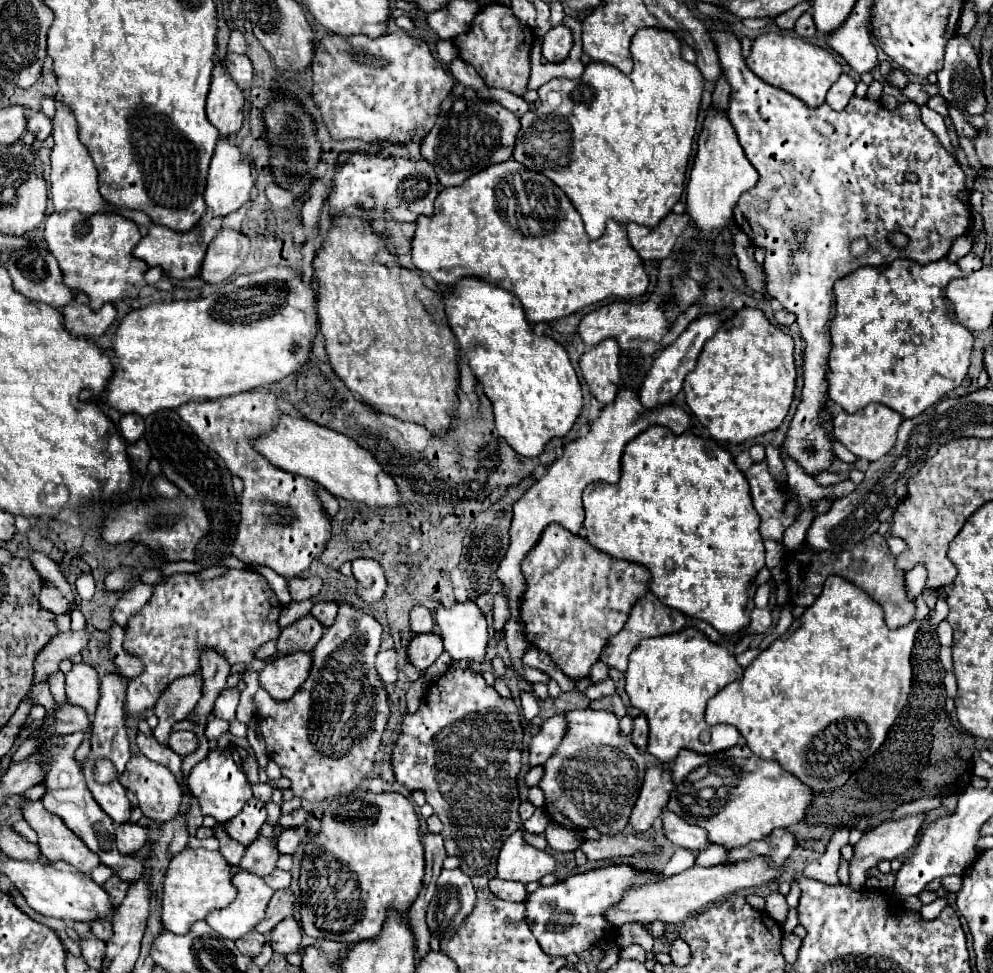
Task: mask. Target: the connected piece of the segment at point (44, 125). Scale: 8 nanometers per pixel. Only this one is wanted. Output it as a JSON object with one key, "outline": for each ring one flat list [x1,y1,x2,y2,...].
{"outline":[[31,112,27,114,27,132,31,132,37,140,45,140,51,134,51,122,43,112]]}

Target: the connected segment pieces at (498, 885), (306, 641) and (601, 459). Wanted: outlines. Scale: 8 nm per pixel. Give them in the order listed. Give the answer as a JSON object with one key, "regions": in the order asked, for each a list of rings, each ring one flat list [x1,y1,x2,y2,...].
{"regions":[[[499,878,489,880,489,890,491,890,491,894,499,896,501,900,509,900,509,902,523,902,527,896,525,884,507,882,507,880,499,880]],[[313,616,299,618,295,624,281,630,277,638,277,652,279,654,311,652,317,640,323,636,323,630,325,628]],[[621,388,617,394,617,400,607,404,601,410,601,416,591,422,591,430,585,438,577,438,571,444,565,446,565,452,559,460,555,460,549,468,547,474,537,480,515,504,513,504,513,520,511,520,511,530,509,530,509,548,503,556,503,560,499,562,497,568,497,578,503,584,503,594,507,598,507,606,509,606,509,620,505,622,505,642,509,648,509,656,511,656,511,664,515,668,515,672,535,684,535,682,547,682,549,676,537,668,531,668,527,664,523,664,523,654,527,652,527,648,531,646,525,638,523,632,523,620,519,614,519,606,521,606,521,598,525,594,525,578,521,574,521,562,527,556,527,552,531,552,531,548,539,542,543,530,553,524,559,522,563,528,567,528,571,534,579,534,581,526,583,526,583,506,581,506,581,494,583,490,593,484,593,482,605,482,605,484,615,484,619,482,621,476,621,454,625,450,625,444,631,442,637,434,641,434,643,430,647,430,649,426,659,424,659,426,667,426,671,428,675,434,683,434,687,430,691,430,691,418,687,416,685,410,681,410,679,406,667,404,667,406,659,406,655,410,645,410,639,402,639,394,635,388]]]}

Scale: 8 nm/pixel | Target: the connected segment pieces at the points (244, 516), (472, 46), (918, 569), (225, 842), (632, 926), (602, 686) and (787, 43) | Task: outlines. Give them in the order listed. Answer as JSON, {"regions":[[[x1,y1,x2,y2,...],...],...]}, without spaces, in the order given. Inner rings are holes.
{"regions":[[[251,390,203,404,183,404,177,412,191,426,195,436,215,450,225,460,231,474,239,476,245,484,241,494,241,524,231,554,241,562,271,566,287,580,301,576,301,572,325,550,325,544,331,538,331,520,315,496,317,484,313,480,279,470,253,450,253,436,257,438,261,432,271,430,281,416,277,396,267,390],[281,504,295,512,295,522,289,526,277,522,271,524,275,510]],[[487,4,475,16,469,32,455,38,459,56,469,62,489,88,503,88,517,96,527,92,533,30,515,18,513,10,503,4]],[[915,566,911,572,905,574,905,592,909,598,917,598,923,592,927,578,927,570,923,566]],[[215,830,215,838,219,840,219,852,223,854,223,858,231,864,231,866,237,866,241,856,243,856,243,848,239,842,235,842,233,838,229,838,223,830]],[[627,923,619,927,617,931,617,944,620,949,632,944,639,944,645,951,654,953,653,941,653,937,641,923]],[[601,680,601,682,595,682,591,684,585,692,583,692,589,700,599,700,599,698,605,698,605,696,613,696,615,694,615,684,613,680]],[[761,34,753,40,751,46,751,54,747,58,747,66,751,68,751,72,755,72,763,82,777,86,793,96,797,96,799,100,803,100,807,106,817,108,825,102,827,90,839,80,839,76,843,74,841,64,837,62,837,58,823,50,817,44,811,44,799,36,791,36,791,34]]]}

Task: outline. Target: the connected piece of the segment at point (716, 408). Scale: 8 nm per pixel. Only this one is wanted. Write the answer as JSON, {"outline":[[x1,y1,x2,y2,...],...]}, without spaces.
{"outline":[[743,308,721,324,683,384,687,404,715,442,743,444,781,426,795,392,793,338,771,326,757,308]]}

